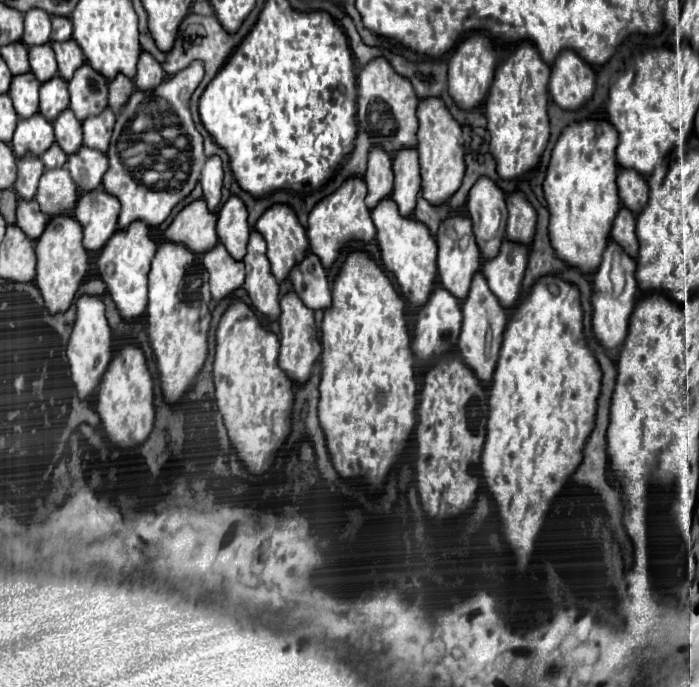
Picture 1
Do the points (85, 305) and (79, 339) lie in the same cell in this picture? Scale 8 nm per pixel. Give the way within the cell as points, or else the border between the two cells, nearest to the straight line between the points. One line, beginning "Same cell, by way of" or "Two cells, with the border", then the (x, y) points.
Same cell, by way of (86, 336)

